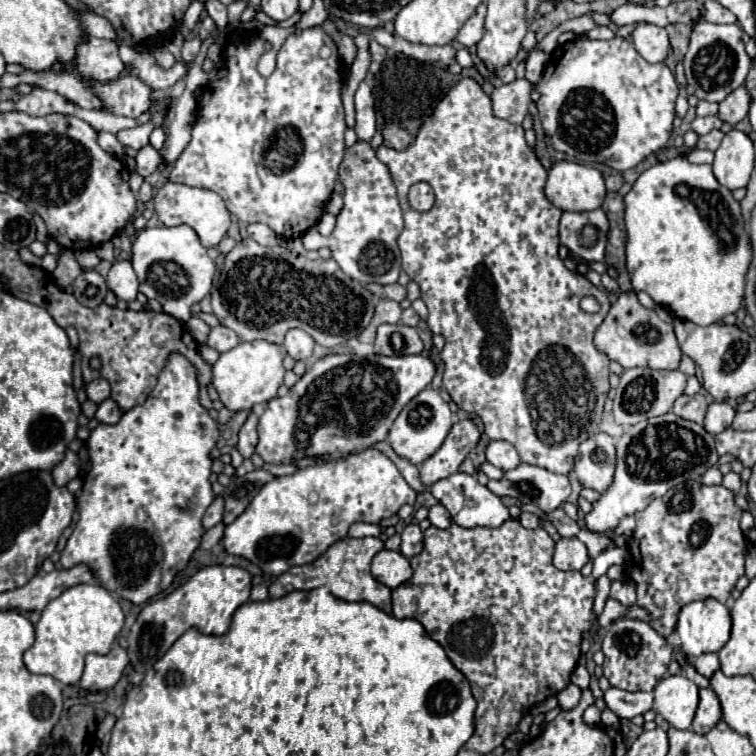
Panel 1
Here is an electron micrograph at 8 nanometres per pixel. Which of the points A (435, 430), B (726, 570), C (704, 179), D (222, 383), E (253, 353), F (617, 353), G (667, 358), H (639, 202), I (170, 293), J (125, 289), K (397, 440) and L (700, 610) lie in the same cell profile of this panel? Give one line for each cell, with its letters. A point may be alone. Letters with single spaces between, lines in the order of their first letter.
A K
B
C H
D E
F G
I
J
L

